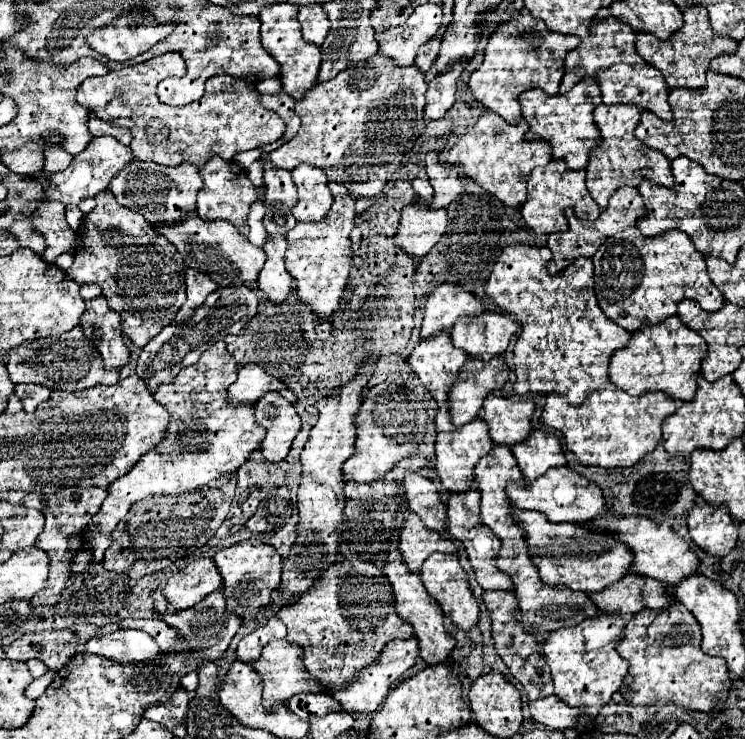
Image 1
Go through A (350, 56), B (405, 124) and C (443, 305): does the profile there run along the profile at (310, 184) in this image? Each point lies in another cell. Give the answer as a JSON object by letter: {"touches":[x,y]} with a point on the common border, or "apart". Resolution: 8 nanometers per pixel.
{"A":"apart","B":{"touches":[313,166]},"C":"apart"}

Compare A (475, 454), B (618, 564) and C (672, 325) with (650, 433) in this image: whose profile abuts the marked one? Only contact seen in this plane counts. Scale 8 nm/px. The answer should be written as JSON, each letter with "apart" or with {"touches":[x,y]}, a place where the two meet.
{"A":"apart","B":"apart","C":{"touches":[644,393]}}

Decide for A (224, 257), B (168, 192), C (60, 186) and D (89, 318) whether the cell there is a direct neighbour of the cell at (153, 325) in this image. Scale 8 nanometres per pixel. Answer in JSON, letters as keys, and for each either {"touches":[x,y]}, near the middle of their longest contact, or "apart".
{"A":{"touches":[170,244]},"B":{"touches":[128,207]},"C":{"touches":[99,192]},"D":{"touches":[114,310]}}

